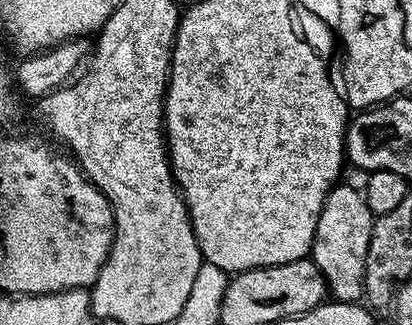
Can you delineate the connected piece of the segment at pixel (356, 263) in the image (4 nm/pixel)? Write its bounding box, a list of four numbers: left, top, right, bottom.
[310,183,374,304]

